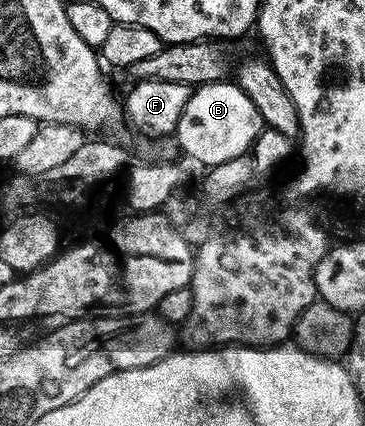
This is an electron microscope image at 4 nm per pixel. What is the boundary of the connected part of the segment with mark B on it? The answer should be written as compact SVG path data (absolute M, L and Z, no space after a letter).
M226 79L207 82L205 85L196 86L190 92L187 107L183 107L183 115L179 115L175 140L181 144L181 149L187 156L194 157L195 160L202 161L210 167L216 167L236 157L245 157L257 142L262 128L263 122L255 103L251 103L251 99L241 90L240 85Z

